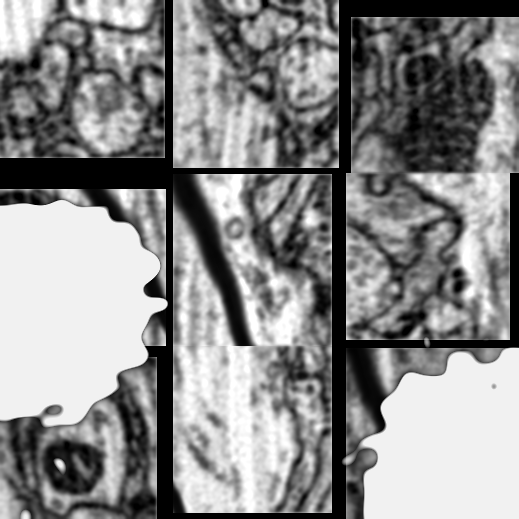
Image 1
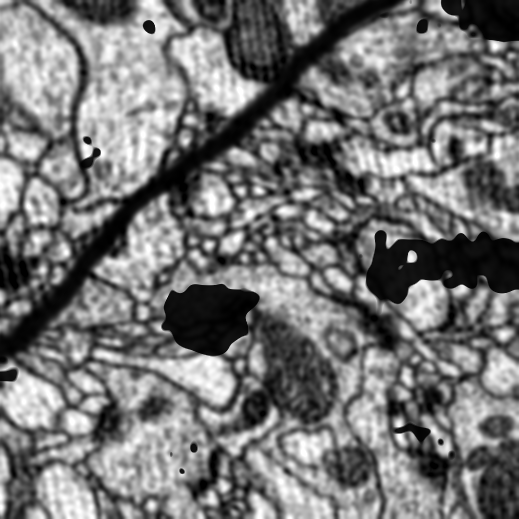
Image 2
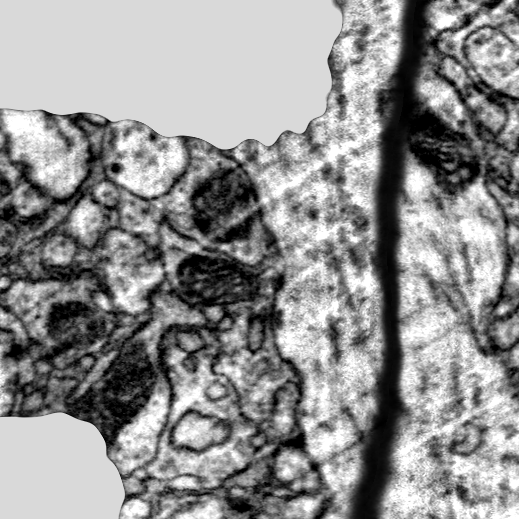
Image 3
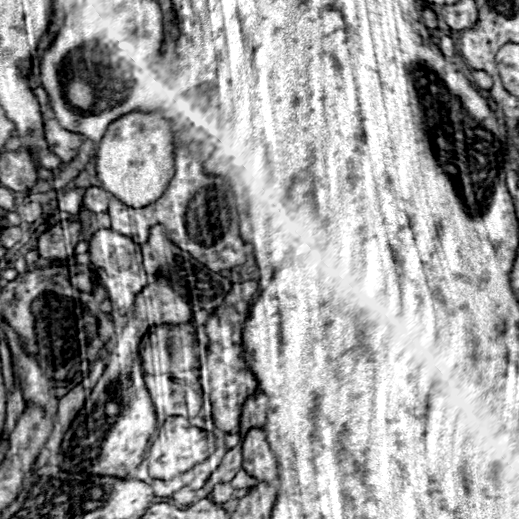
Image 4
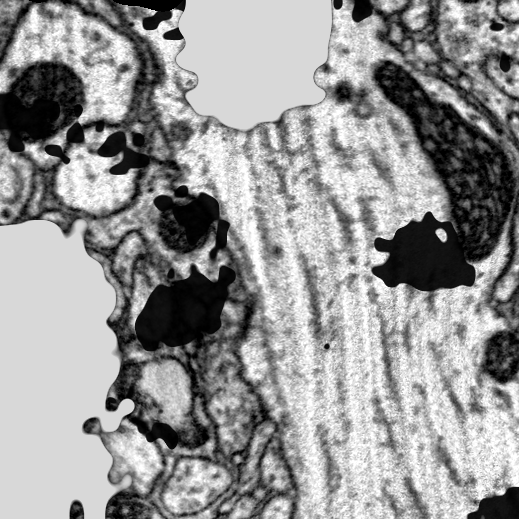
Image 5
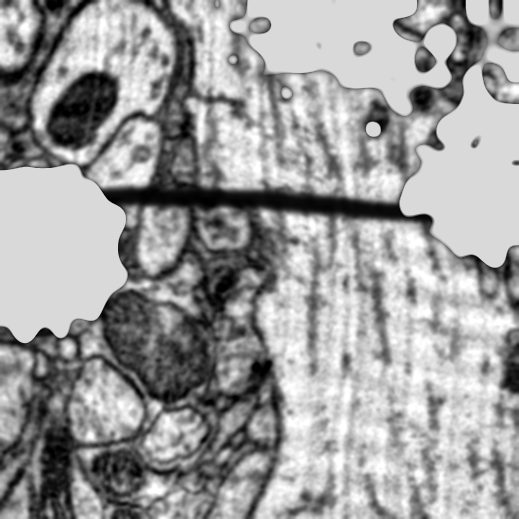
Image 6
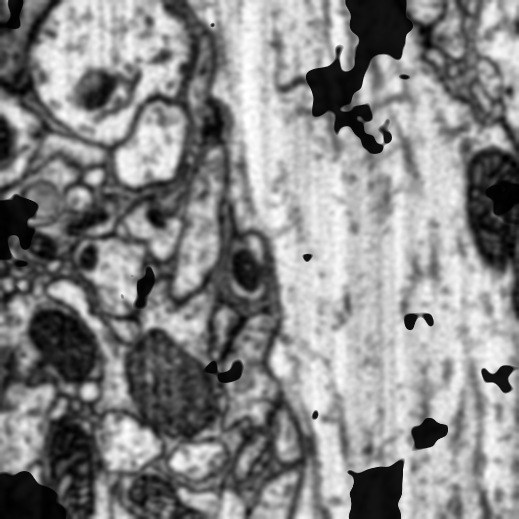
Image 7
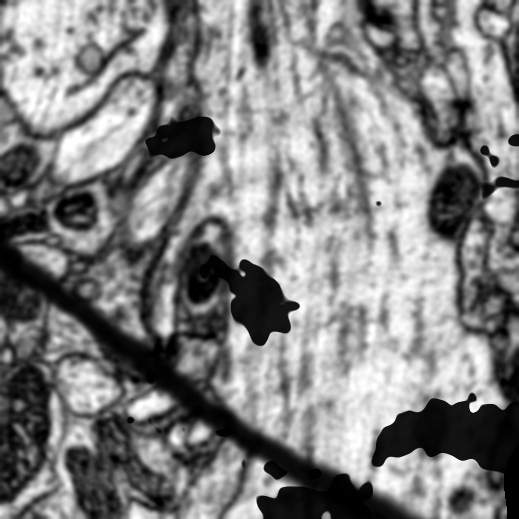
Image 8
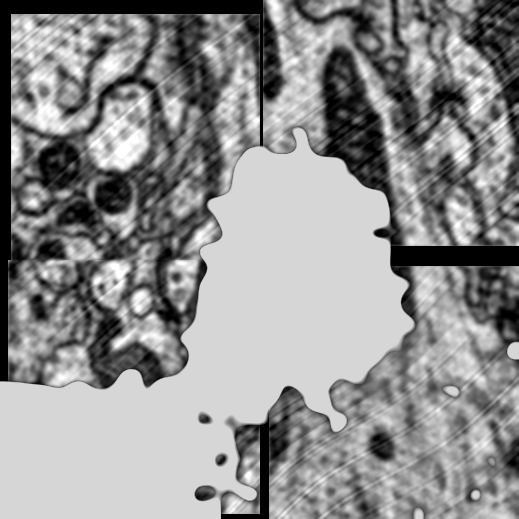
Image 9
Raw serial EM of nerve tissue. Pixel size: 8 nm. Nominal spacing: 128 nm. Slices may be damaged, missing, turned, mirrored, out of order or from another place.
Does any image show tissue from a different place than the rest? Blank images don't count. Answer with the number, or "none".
2

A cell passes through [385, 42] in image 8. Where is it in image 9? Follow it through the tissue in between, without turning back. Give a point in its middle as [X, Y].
[365, 39]

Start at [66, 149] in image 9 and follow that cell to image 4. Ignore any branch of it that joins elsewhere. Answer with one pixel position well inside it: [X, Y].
[16, 171]

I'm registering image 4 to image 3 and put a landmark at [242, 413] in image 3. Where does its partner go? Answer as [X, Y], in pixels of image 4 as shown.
[221, 419]

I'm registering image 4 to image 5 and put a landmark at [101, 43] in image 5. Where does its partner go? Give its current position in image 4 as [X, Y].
[129, 8]

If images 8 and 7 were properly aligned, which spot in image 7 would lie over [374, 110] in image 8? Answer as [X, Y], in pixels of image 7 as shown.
[419, 123]

